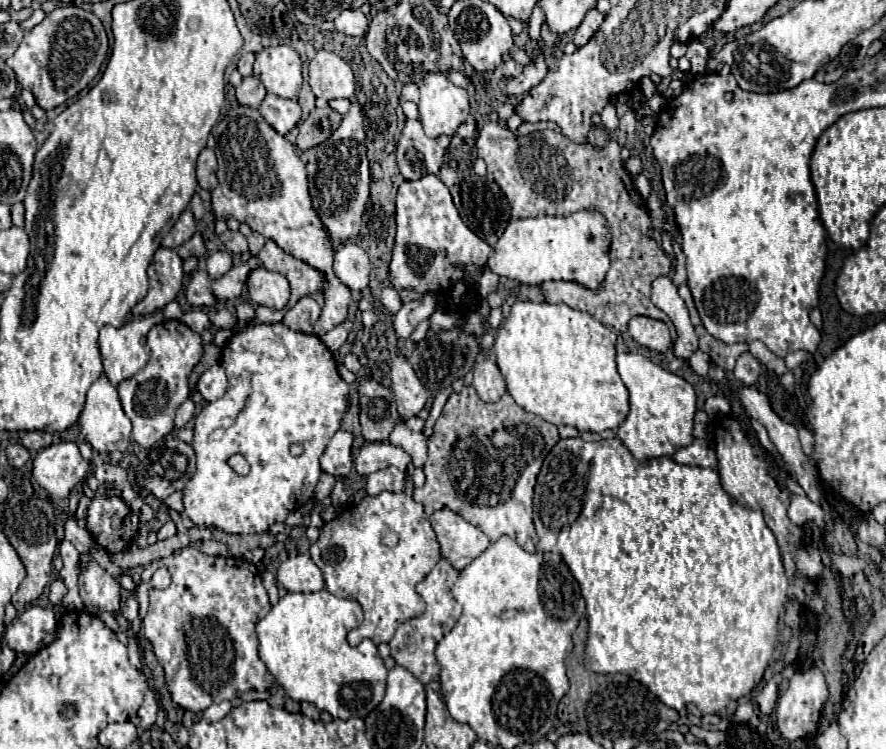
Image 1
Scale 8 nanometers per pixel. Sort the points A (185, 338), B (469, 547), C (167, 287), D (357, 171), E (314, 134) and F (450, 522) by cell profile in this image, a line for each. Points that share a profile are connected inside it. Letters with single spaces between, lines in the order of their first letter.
A
B F
C
D
E

